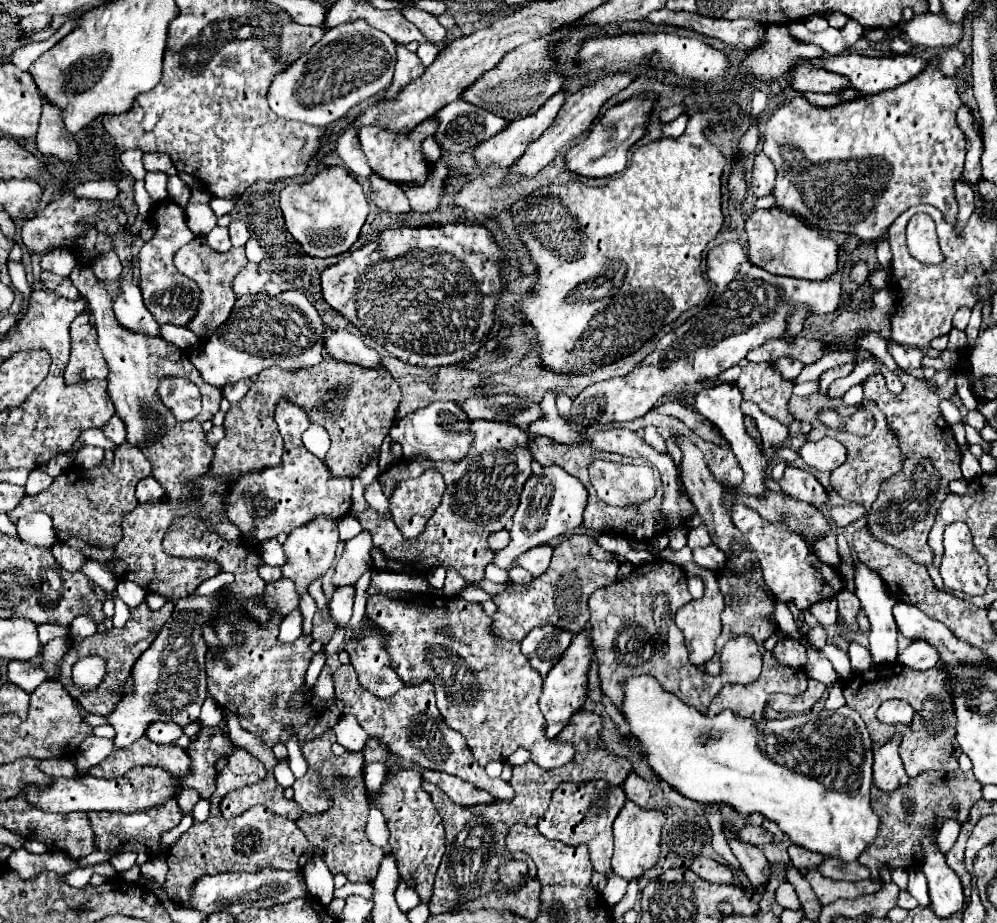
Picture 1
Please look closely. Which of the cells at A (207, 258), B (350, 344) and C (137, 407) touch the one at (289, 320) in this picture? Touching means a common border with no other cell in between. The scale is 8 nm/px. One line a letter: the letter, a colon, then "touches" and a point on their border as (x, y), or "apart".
A: touches (221, 324)
B: touches (324, 345)
C: touches (201, 376)

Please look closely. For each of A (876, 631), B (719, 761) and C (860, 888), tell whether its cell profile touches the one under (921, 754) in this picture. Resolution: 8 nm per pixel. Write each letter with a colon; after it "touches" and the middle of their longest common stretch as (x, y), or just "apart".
A: touches (885, 665)
B: touches (864, 722)
C: apart

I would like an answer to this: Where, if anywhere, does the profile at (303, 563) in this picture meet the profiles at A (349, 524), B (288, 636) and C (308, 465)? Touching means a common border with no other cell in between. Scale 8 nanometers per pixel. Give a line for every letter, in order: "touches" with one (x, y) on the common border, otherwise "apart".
A: touches (338, 530)
B: touches (302, 622)
C: touches (312, 521)

